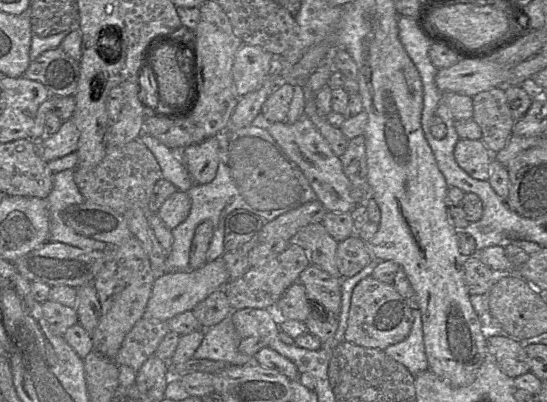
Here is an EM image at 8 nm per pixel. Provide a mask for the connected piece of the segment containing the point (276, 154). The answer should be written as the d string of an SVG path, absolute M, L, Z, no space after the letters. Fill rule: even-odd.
M257 117L254 122L237 130L221 131L216 135L220 147L220 162L216 177L210 183L193 185L185 164L179 157L180 151L174 151L156 138L142 134L136 140L146 145L157 159L162 178L173 183L178 191L186 192L191 200L187 219L171 230L173 245L164 262L164 273L189 269L190 249L199 224L209 220L213 225L213 236L206 254L206 262L221 258L224 247L225 218L237 209L249 210L270 222L301 205L316 200L317 196L300 168L287 156L280 145L260 124Z

